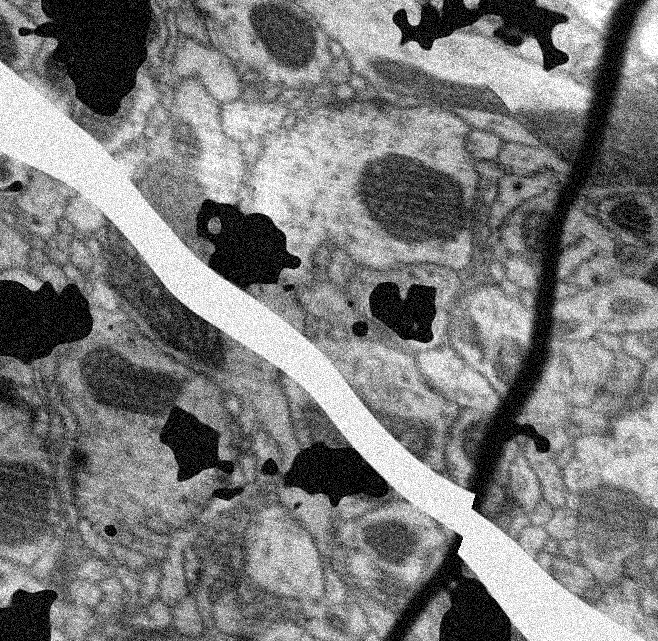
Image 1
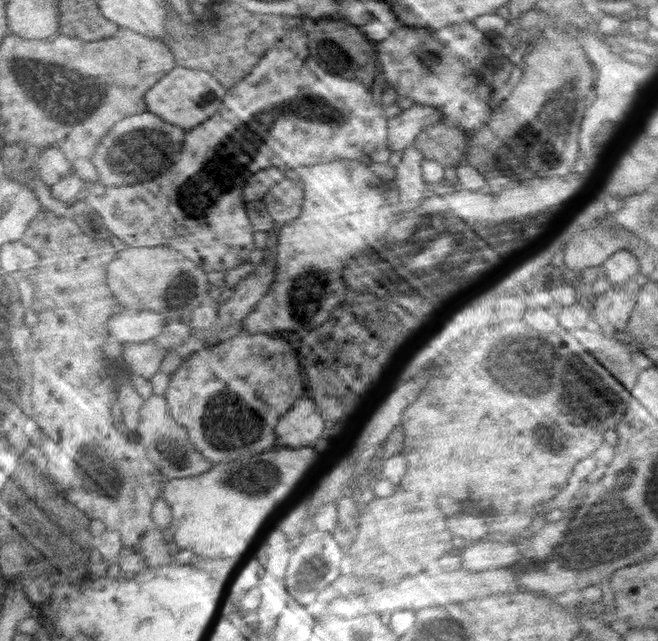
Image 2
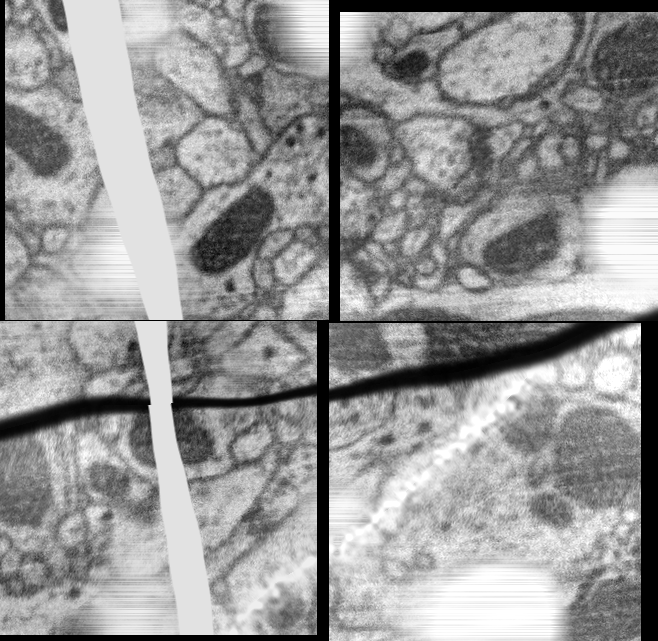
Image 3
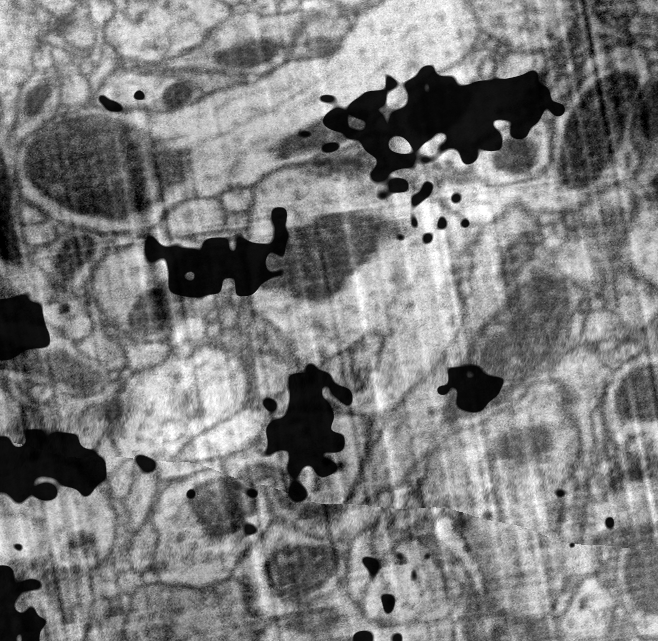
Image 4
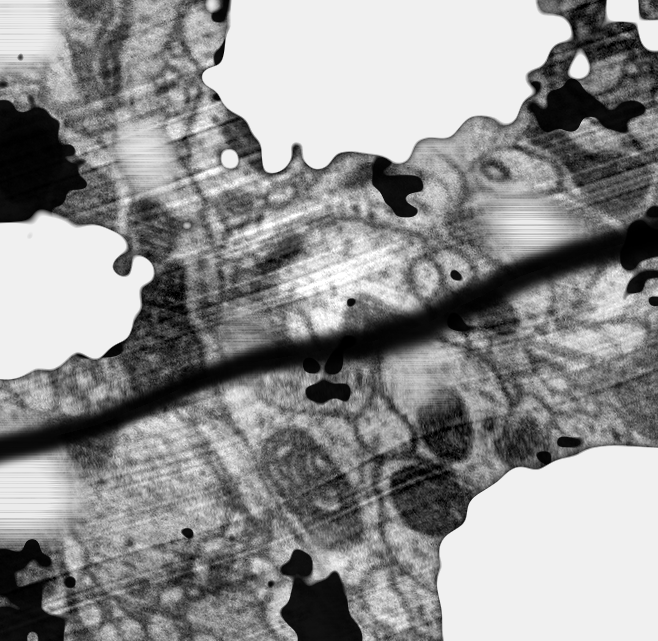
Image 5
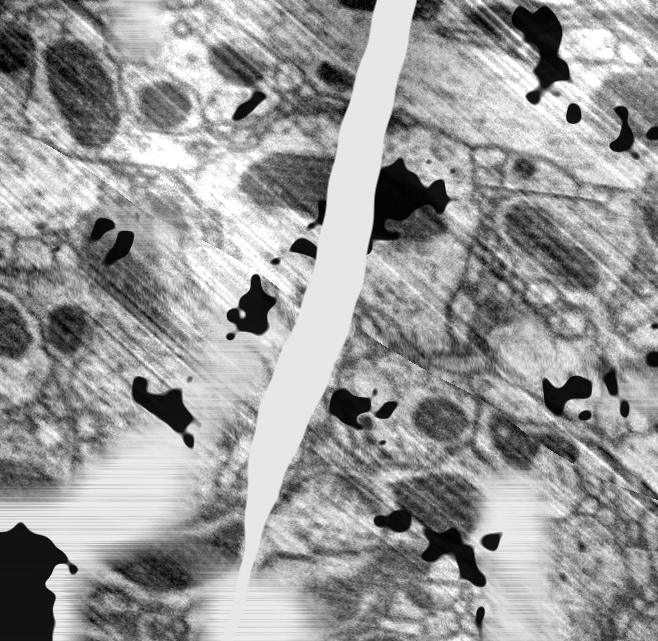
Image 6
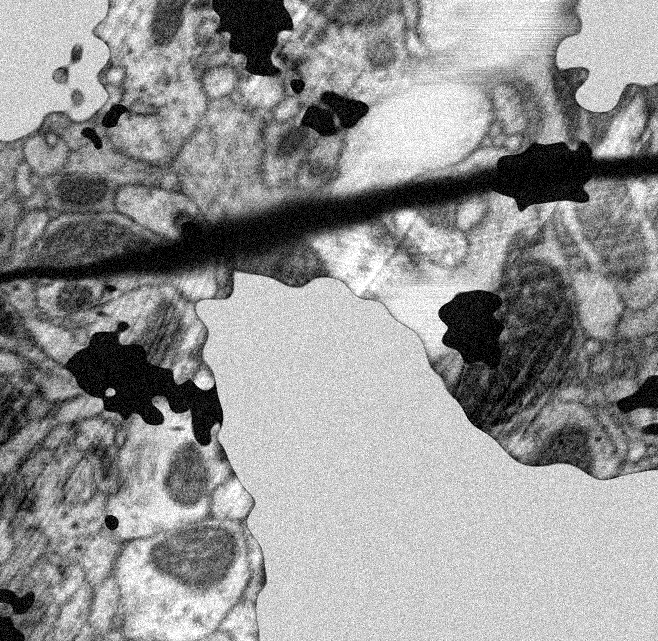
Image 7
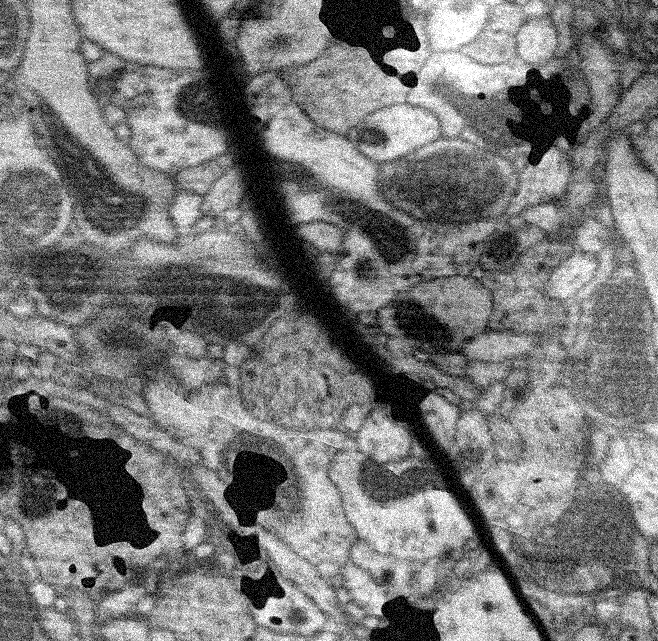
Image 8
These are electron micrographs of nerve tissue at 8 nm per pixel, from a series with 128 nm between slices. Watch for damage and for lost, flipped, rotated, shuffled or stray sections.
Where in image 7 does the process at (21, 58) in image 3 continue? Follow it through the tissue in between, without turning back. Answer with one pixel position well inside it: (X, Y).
(47, 153)

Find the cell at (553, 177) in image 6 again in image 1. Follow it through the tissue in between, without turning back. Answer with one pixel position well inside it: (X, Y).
(517, 160)

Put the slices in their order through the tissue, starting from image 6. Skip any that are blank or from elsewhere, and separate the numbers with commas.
6, 4, 1, 7, 5, 8, 2, 3

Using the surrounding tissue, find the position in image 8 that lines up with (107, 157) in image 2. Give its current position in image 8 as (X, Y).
(479, 181)

